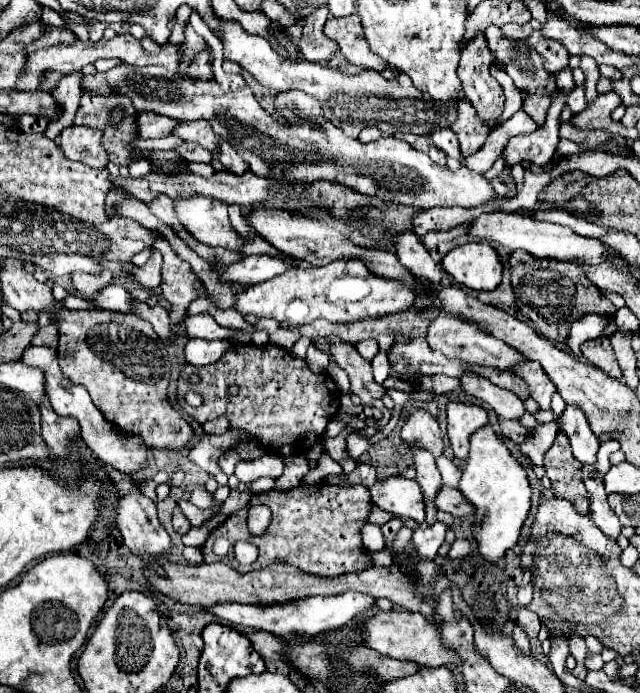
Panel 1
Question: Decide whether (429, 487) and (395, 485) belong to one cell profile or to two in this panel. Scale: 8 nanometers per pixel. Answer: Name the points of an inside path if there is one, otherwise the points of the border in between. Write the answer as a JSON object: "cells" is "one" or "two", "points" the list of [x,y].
{"cells":"two","points":[[416,479],[416,482],[418,482],[420,488],[422,489],[422,494],[424,497],[425,523]]}

